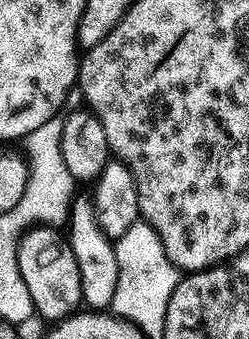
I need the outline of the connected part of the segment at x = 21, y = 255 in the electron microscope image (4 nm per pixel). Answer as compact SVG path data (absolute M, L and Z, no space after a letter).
M38 223L27 228L18 241L18 266L24 287L28 287L28 295L32 295L35 314L39 318L42 316L47 323L64 320L83 304L80 267L76 263L76 255L69 240L58 233L61 232L57 228Z

